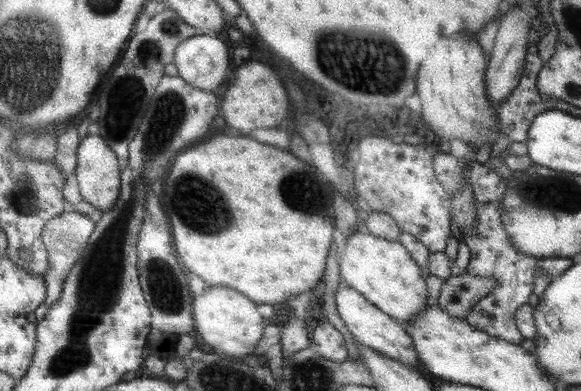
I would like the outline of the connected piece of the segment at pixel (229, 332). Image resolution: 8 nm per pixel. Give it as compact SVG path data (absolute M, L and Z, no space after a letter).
M213 286L205 296L195 296L195 316L197 316L197 332L209 348L217 352L225 352L227 356L245 358L257 352L257 344L261 344L263 318L257 312L255 302L243 292L227 286Z

